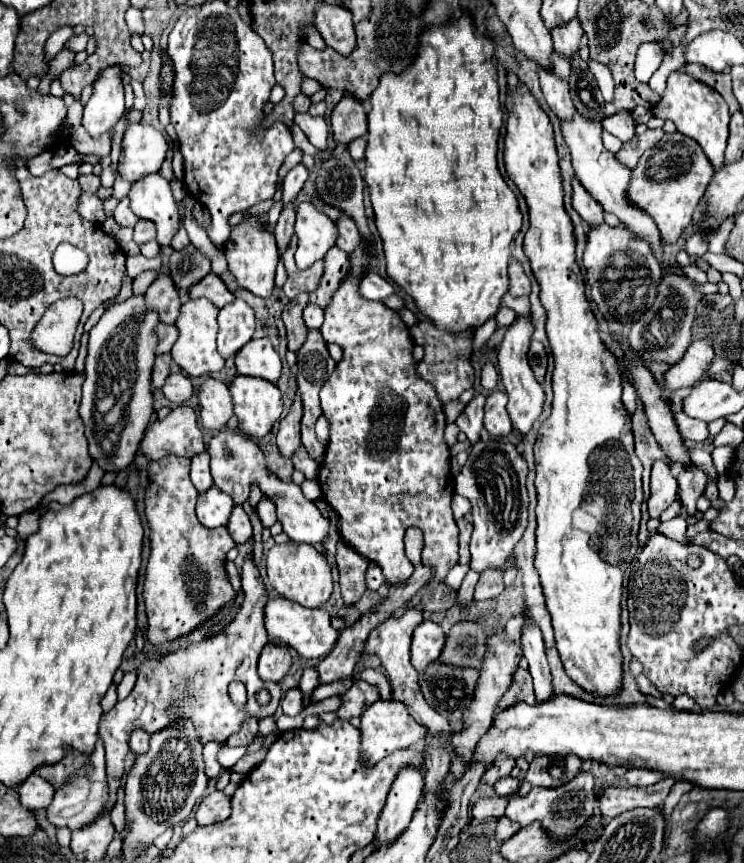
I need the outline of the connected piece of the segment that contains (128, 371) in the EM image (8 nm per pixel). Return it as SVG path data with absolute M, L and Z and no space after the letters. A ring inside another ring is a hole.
M131 295L121 303L113 303L89 331L79 413L85 423L89 453L105 471L121 471L133 461L145 427L155 411L151 375L155 349L159 345L155 333L157 325L159 313L147 309L143 295Z

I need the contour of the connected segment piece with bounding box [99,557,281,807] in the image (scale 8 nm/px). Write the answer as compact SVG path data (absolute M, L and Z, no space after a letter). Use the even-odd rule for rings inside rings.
M245 557L245 563L243 563L243 571L241 571L241 583L243 583L243 593L245 593L245 599L241 603L241 609L237 613L237 617L231 621L231 625L221 633L221 635L215 635L215 637L209 637L205 639L203 643L199 645L189 645L187 649L177 649L165 657L161 657L159 661L145 661L139 671L137 671L137 683L133 687L133 691L129 693L127 699L119 701L109 713L105 713L101 717L101 725L99 725L99 733L103 737L103 743L105 743L105 759L107 759L107 779L109 779L109 789L111 789L111 799L109 799L109 805L111 807L115 803L115 793L117 793L117 787L121 785L121 777L125 773L125 767L123 767L123 759L129 751L129 735L133 729L141 727L145 729L147 733L155 733L159 729L163 729L163 725L167 725L169 721L175 721L177 717L187 717L191 721L195 721L195 725L199 725L199 735L203 737L203 743L207 741L227 741L229 735L233 735L235 731L241 729L241 723L247 715L253 715L257 719L263 719L263 717L269 717L277 711L277 705L279 705L279 699L281 699L281 689L277 683L271 683L271 681L261 681L259 675L257 675L257 659L259 659L259 653L261 649L265 647L265 643L269 641L267 639L267 631L265 631L265 603L269 599L267 595L267 589L263 585L263 579L259 575L259 569L255 567L253 559L251 557ZM231 681L241 681L245 687L247 687L247 709L245 711L239 711L229 695L227 695L227 685ZM261 689L267 689L269 695L271 695L271 701L267 705L261 705L257 701L257 691Z

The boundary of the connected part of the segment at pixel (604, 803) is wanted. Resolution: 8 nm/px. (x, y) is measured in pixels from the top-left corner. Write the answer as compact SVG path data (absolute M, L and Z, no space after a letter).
M661 779L651 787L637 789L637 787L607 787L599 797L599 811L607 817L617 817L619 811L629 811L635 807L649 807L661 805L673 787L675 779Z

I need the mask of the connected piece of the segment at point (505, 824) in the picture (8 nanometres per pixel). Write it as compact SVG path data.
M501 817L497 823L497 831L495 831L495 839L497 841L507 841L509 837L513 837L519 831L519 825L515 825L513 821L509 821L507 817Z

